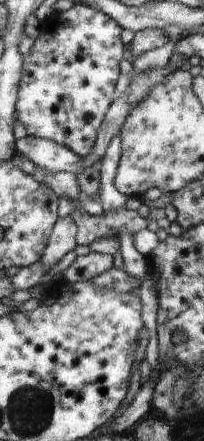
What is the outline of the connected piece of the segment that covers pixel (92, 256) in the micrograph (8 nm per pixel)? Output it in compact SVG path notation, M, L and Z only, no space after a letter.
M91 251L87 255L78 256L65 270L63 279L69 284L91 281L99 274L111 270L113 266L114 258L111 254Z

